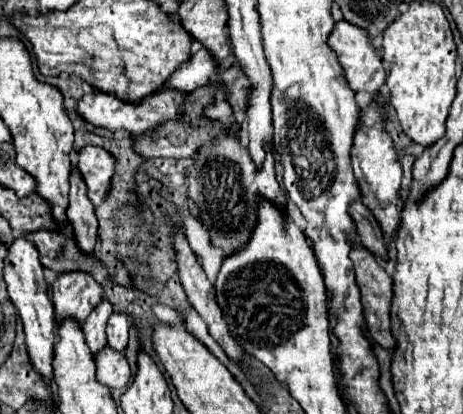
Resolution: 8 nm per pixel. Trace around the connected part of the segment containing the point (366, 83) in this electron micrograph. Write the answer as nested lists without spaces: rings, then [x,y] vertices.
[[[339,21],[329,37],[329,47],[337,55],[347,85],[357,91],[375,93],[385,83],[385,67],[381,51],[367,39],[367,33],[357,31],[351,23]]]

